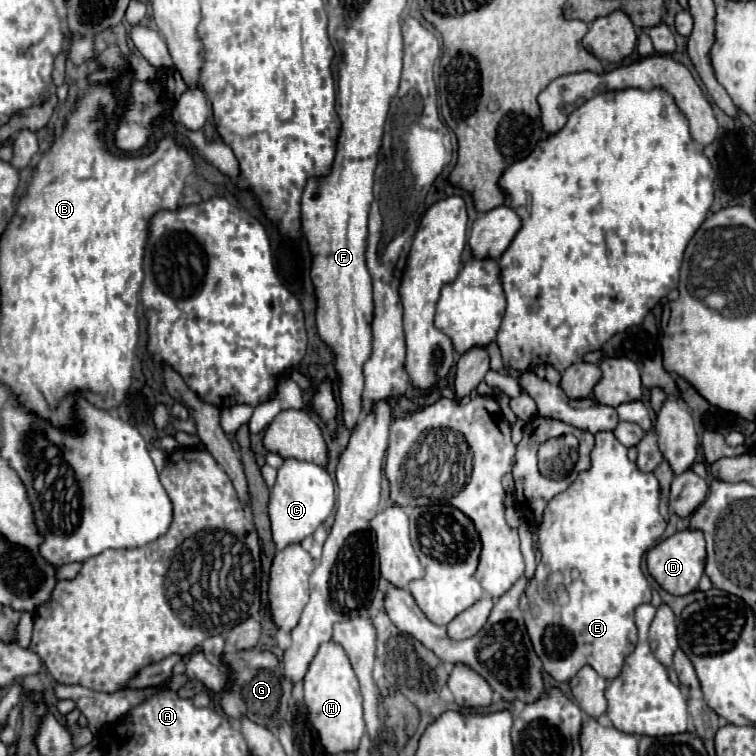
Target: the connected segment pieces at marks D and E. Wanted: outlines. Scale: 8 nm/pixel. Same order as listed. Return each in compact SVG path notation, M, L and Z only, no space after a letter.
M682 530L676 532L674 536L662 540L660 544L656 544L648 556L646 556L646 564L648 564L648 572L652 574L652 578L670 594L674 596L684 596L690 594L698 588L698 582L704 574L704 566L706 566L706 544L704 544L704 534L700 530Z
M598 432L596 434L596 444L594 444L594 450L590 454L590 460L592 460L592 468L588 472L582 472L564 492L560 492L558 496L554 496L546 510L544 510L544 516L542 516L542 524L538 526L536 534L538 534L538 544L540 544L540 550L542 550L542 562L538 564L536 568L536 574L534 578L530 580L528 588L526 588L526 598L520 600L520 610L524 614L524 620L526 620L526 630L528 630L528 636L532 640L532 646L538 654L538 658L542 660L544 664L544 670L556 680L556 682L570 682L576 672L584 666L592 666L602 678L606 680L612 680L620 674L620 668L624 664L624 658L634 650L636 646L636 626L634 626L634 608L638 604L644 604L644 602L650 602L650 586L648 586L648 580L644 578L642 574L642 556L644 552L664 534L664 528L666 528L666 522L662 520L660 512L658 512L658 502L660 502L660 488L658 488L658 482L654 478L654 474L648 474L648 472L640 472L636 468L634 462L628 460L626 456L628 448L622 446L616 436L612 432Z

